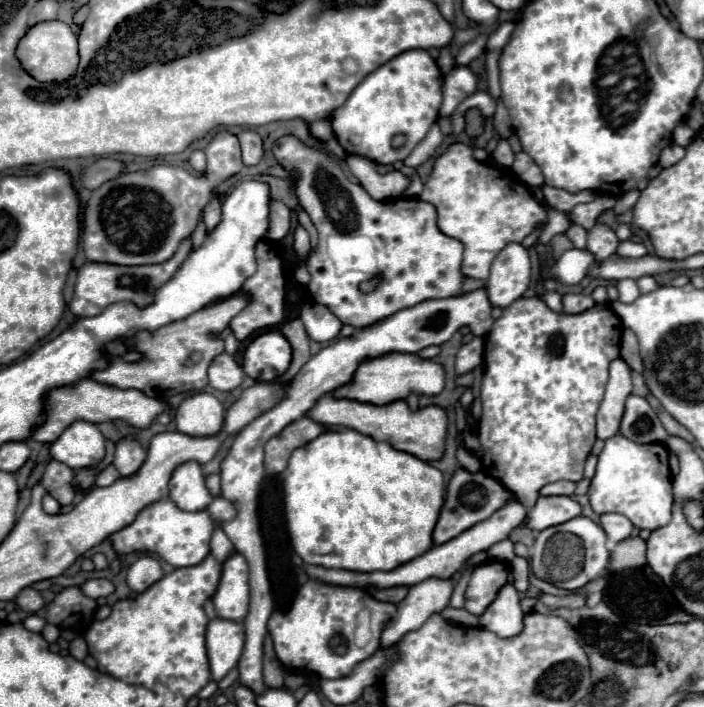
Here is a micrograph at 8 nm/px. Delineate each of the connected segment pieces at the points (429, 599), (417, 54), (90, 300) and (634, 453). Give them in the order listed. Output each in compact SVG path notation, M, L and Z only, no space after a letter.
M426 579L418 585L412 585L406 599L396 605L396 617L384 625L380 647L388 649L396 645L406 633L418 629L430 615L440 613L448 605L452 589L454 585L450 579Z
M410 49L372 71L350 93L348 101L330 113L332 131L346 155L360 155L388 165L404 161L438 119L442 103L442 71L424 49Z
M192 237L184 239L180 243L180 249L176 251L176 255L160 265L138 265L138 267L122 267L122 265L108 265L108 263L84 263L78 269L78 279L76 279L76 287L74 287L74 297L70 301L70 311L74 313L74 317L92 317L96 313L102 313L108 305L112 303L120 303L120 301L134 301L136 305L144 307L152 301L154 289L158 285L164 285L164 281L168 281L178 265L184 261L184 257L192 251Z
M614 435L606 441L596 475L590 485L590 505L602 513L626 515L638 529L660 529L672 519L672 473L668 467L668 447L664 443L640 445L628 441L624 435Z

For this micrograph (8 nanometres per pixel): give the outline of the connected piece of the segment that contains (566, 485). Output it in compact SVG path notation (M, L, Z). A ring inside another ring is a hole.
M556 481L546 485L542 489L542 495L574 495L574 489L576 489L576 483L572 481Z

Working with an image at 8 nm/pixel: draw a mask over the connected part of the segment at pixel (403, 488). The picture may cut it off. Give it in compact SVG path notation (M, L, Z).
M344 429L344 431L328 431L310 441L308 445L296 449L290 455L288 467L284 471L284 481L282 481L284 513L288 535L292 541L294 551L302 557L304 563L308 565L322 565L322 567L332 567L332 569L348 569L348 571L392 571L402 563L412 561L414 557L426 553L428 549L434 547L432 543L432 531L436 527L440 509L444 505L444 477L442 473L432 467L426 461L420 461L418 457L412 457L410 453L400 453L388 443L376 443L372 437L364 437L362 433L356 433L354 429Z

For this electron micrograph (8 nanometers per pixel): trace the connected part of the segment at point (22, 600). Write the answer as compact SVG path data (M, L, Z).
M26 587L22 593L18 593L18 597L16 597L16 605L22 609L22 611L40 611L42 607L44 607L44 599L42 599L42 595L36 591L36 589L32 589L32 587Z

